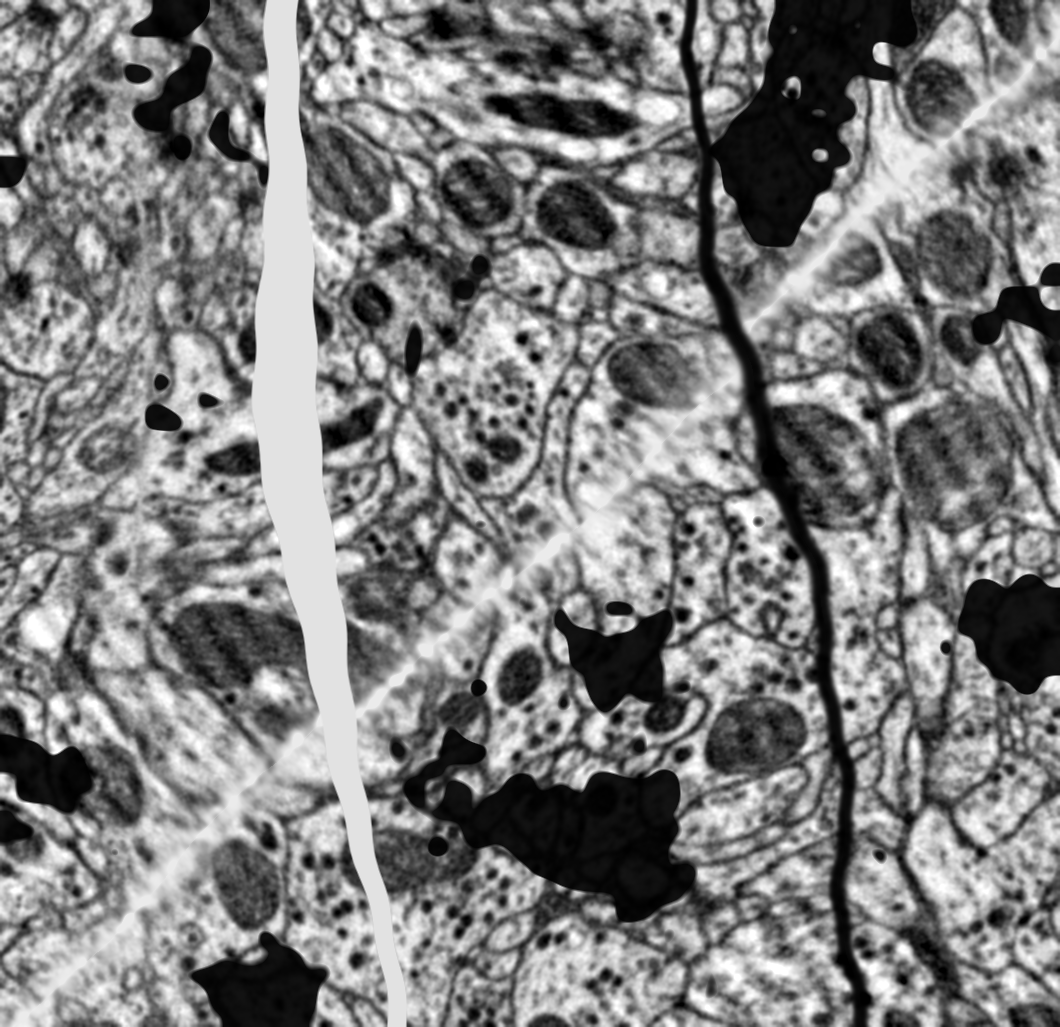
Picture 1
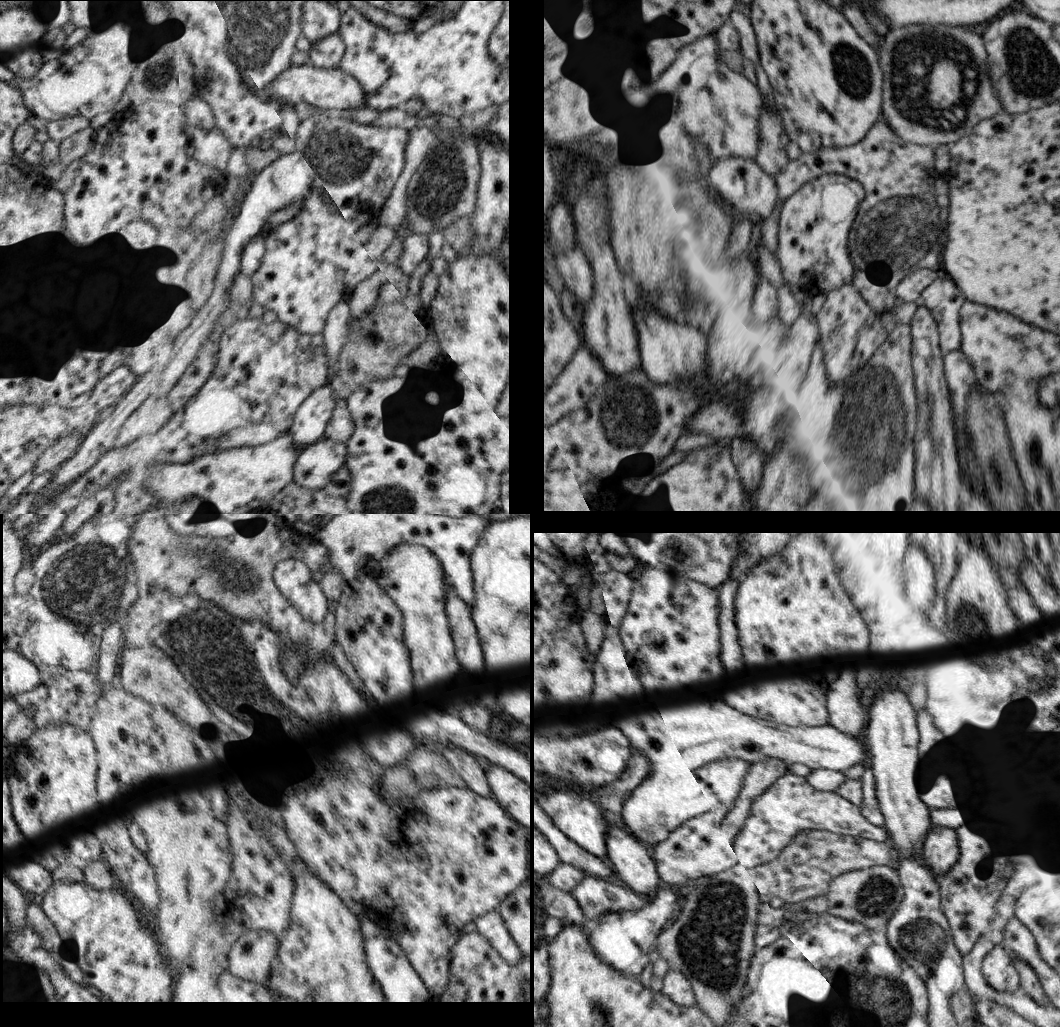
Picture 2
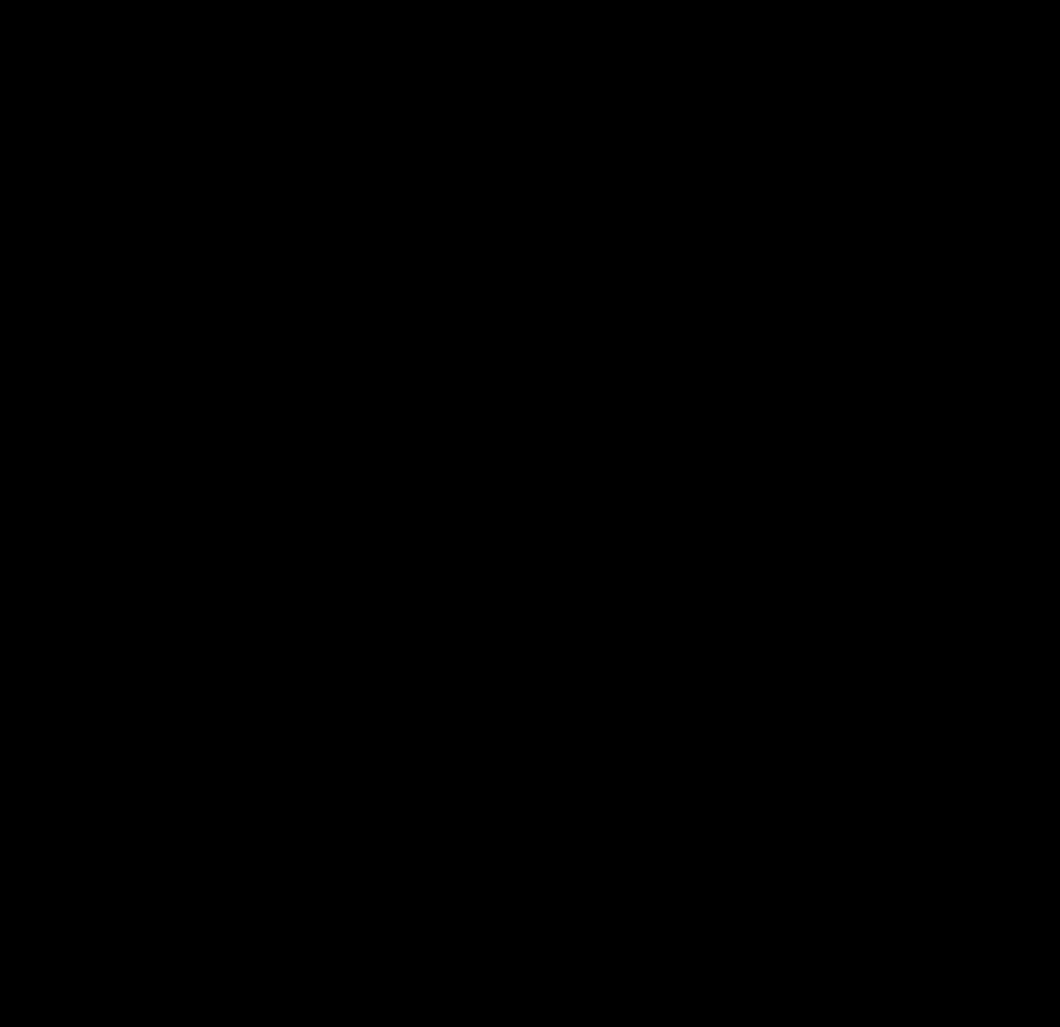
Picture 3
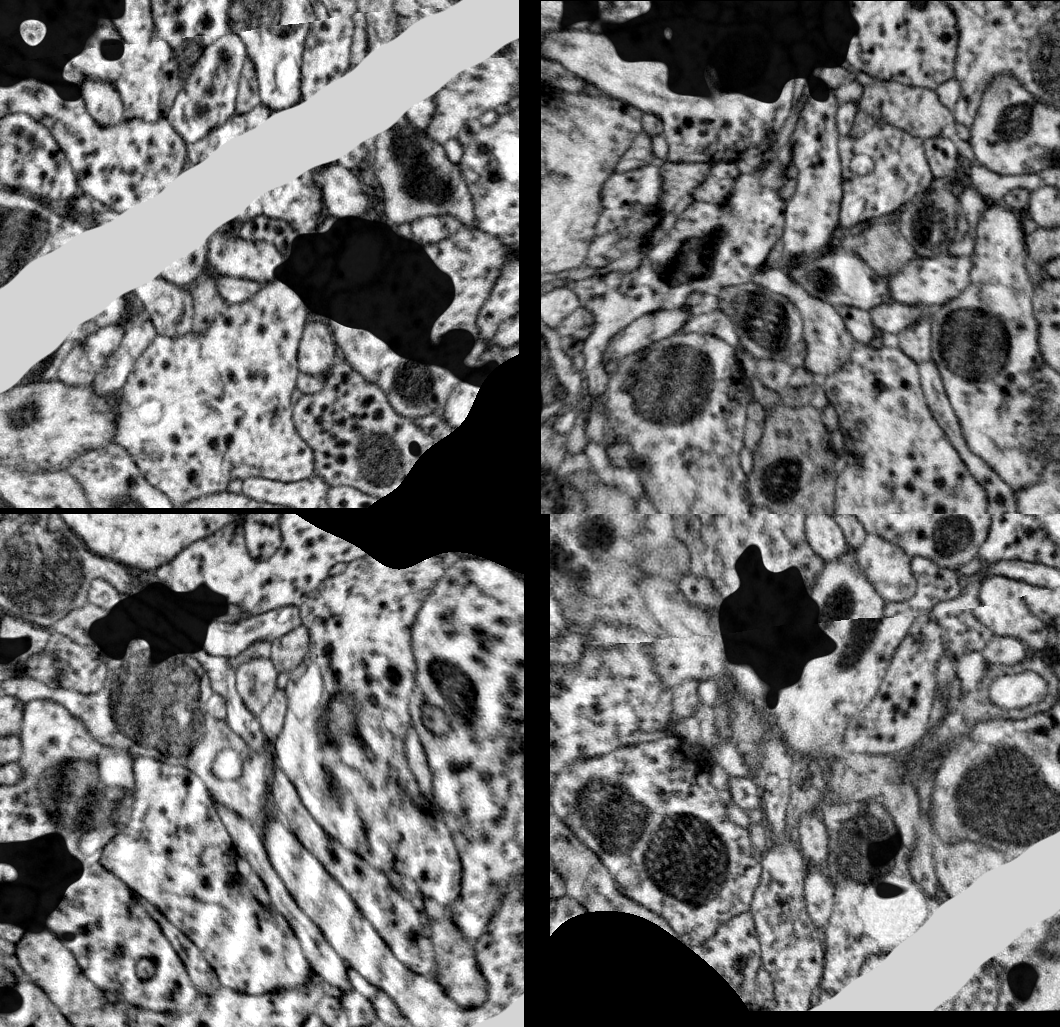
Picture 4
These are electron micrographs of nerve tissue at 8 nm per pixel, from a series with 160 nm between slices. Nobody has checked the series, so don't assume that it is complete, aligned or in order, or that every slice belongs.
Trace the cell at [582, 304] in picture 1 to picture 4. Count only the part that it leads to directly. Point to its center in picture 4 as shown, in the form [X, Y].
[859, 322]

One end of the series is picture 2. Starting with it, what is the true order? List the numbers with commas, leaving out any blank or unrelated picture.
2, 4, 1

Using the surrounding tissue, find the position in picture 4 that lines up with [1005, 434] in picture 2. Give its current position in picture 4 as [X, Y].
[244, 604]

